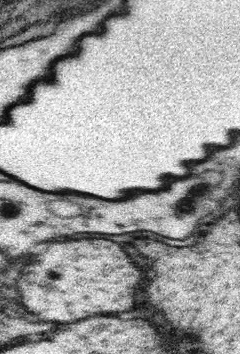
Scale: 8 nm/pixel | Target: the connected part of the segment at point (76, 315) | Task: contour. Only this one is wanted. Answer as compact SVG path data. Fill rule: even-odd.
M92 238L92 240L70 240L70 242L56 242L48 244L48 248L30 258L30 262L22 268L17 280L16 290L20 292L28 312L36 314L44 322L76 322L96 314L112 314L112 312L126 312L134 308L134 288L138 286L142 272L130 262L128 254L110 240Z

